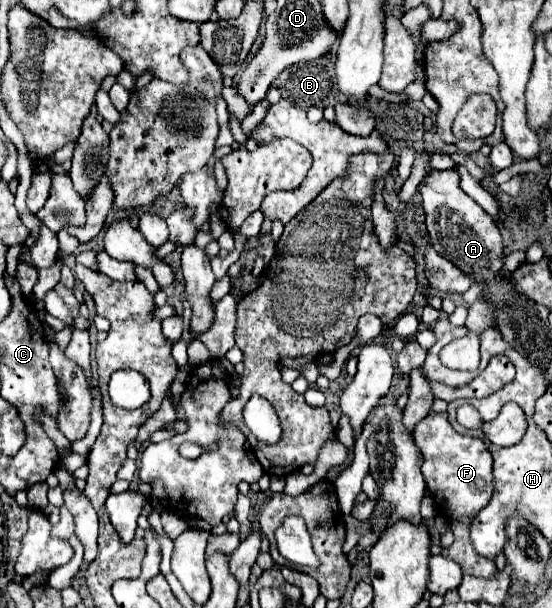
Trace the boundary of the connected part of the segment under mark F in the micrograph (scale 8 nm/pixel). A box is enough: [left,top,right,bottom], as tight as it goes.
[412,412,496,578]

